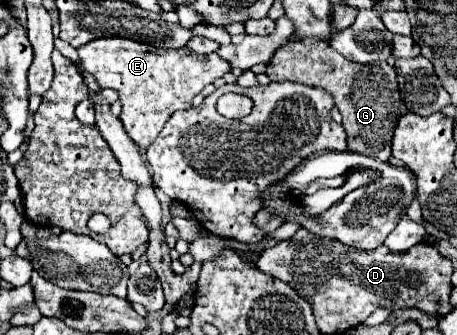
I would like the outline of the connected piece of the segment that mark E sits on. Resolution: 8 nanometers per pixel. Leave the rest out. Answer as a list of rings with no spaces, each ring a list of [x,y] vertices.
[[[122,37],[90,41],[78,49],[78,55],[84,73],[90,73],[100,87],[112,87],[118,91],[122,103],[120,121],[140,149],[150,147],[174,111],[188,109],[194,95],[230,71],[230,65],[218,55],[182,55],[182,51],[156,49],[154,45]]]

